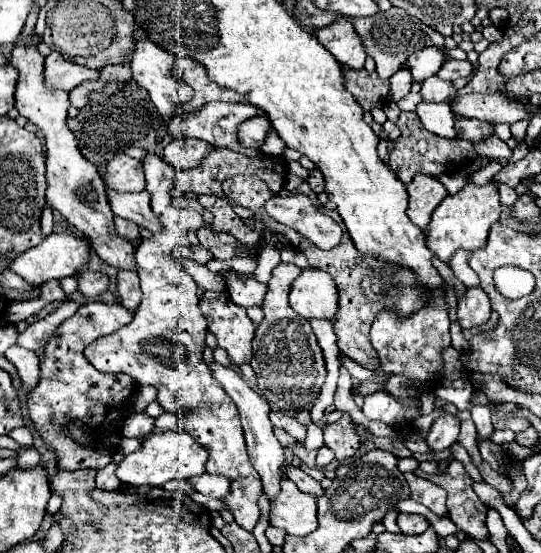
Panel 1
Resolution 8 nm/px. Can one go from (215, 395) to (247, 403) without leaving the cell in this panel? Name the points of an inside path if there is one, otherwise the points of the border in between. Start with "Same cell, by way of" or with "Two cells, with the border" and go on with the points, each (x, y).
Two cells, with the border (209, 366), (214, 378), (217, 378), (222, 388), (226, 389), (226, 392), (230, 395), (230, 398), (233, 398), (237, 406), (250, 458)

